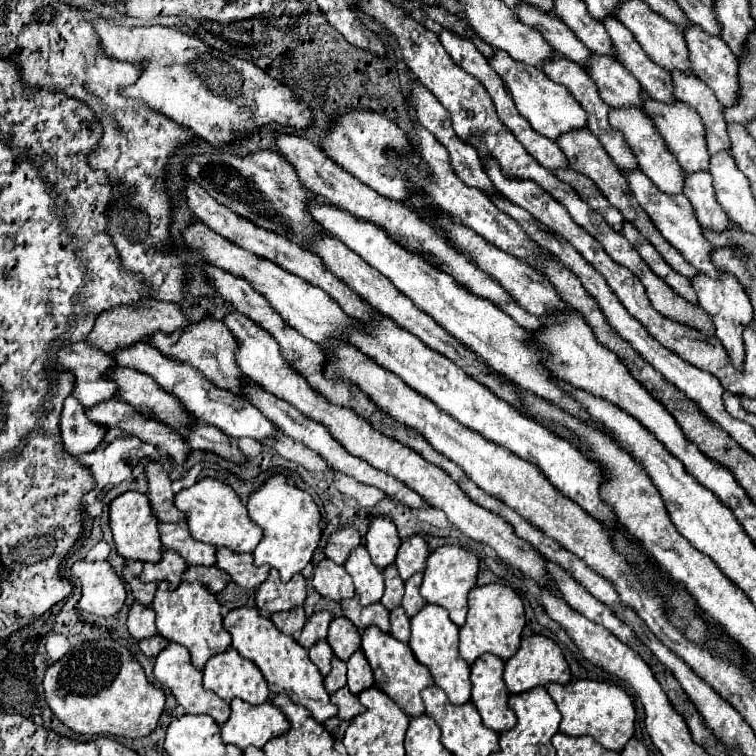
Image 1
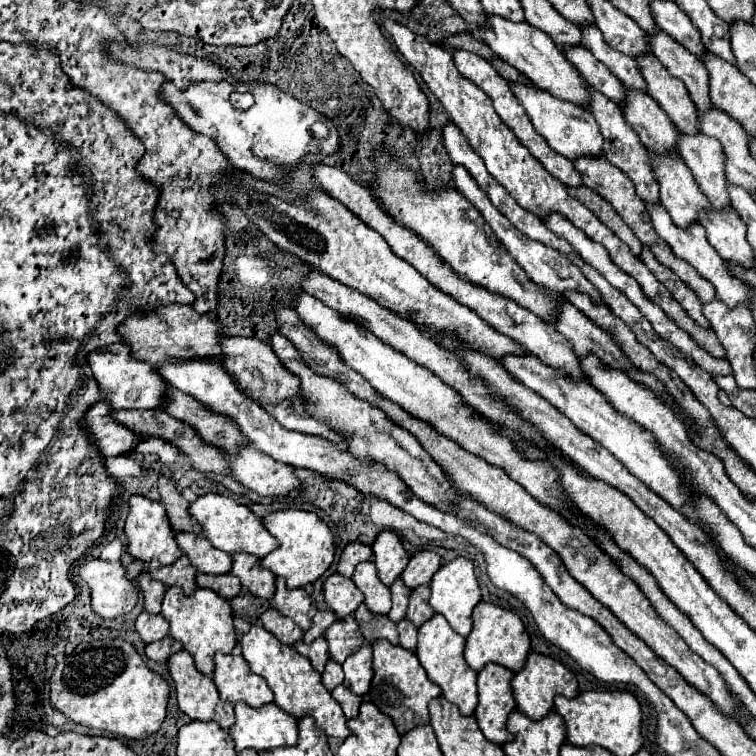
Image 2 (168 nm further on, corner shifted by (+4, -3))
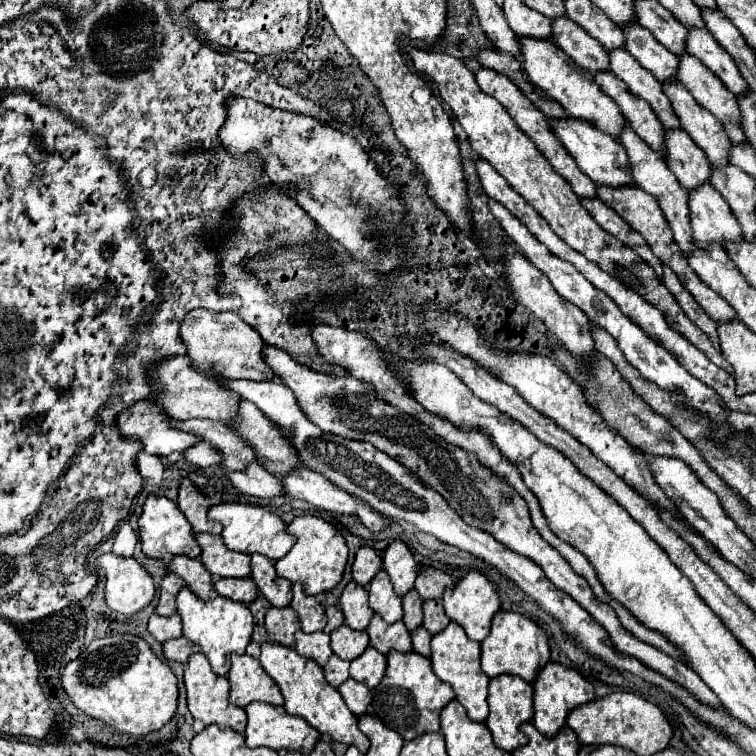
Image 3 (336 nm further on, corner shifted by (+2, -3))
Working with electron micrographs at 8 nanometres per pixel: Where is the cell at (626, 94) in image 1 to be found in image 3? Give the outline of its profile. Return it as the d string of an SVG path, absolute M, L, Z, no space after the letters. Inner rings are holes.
M667 129L667 167L677 175L679 183L687 189L697 189L711 179L711 163L707 155L693 143L683 129Z

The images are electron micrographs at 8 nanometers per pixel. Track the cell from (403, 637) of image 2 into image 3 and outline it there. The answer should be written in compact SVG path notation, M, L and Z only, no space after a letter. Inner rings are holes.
M419 627L415 631L411 631L411 637L413 637L413 649L419 653L419 655L425 655L429 657L431 655L431 633L425 629L425 627Z

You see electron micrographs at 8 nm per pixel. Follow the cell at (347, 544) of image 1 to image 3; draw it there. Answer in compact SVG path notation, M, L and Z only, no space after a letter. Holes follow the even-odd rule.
M361 547L357 551L357 557L355 557L355 563L353 563L353 579L359 583L359 585L369 585L369 581L383 569L383 559L381 555L371 549L371 547Z

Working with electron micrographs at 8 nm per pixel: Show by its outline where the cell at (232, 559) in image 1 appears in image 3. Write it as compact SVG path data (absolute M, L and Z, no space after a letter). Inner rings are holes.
M253 555L251 559L253 581L257 583L259 591L267 597L273 607L287 607L293 599L293 583L287 579L279 579L275 573L275 563L265 555Z

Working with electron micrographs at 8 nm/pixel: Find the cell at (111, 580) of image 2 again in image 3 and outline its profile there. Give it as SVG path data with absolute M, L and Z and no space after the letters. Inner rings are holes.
M105 553L97 559L97 565L105 571L105 599L113 611L131 615L153 601L157 587L147 569L133 557Z

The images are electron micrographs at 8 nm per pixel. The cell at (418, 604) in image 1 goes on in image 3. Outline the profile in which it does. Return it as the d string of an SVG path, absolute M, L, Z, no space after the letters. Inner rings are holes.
M439 599L437 601L425 601L423 603L423 613L425 613L423 627L429 633L433 633L433 635L437 635L439 631L443 631L451 623L451 619L447 619L447 615L443 611L443 603Z

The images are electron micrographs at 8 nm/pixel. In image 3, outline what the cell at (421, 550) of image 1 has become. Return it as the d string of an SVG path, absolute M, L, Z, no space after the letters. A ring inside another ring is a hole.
M425 567L415 581L415 589L419 591L421 597L425 597L425 601L441 599L443 593L453 587L455 587L453 577L439 569L433 569L433 567Z

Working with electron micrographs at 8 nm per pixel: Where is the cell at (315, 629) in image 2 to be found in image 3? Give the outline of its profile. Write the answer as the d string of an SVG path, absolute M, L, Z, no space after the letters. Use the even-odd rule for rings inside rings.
M327 607L327 619L329 619L329 623L327 623L327 627L325 627L327 633L331 633L333 629L337 629L339 625L345 623L345 617L343 617L341 607Z

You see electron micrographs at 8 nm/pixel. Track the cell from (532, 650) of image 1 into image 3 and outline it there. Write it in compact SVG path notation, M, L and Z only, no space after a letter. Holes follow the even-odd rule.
M547 663L537 681L533 683L533 705L535 705L535 717L533 717L533 725L545 735L545 737L555 737L559 735L559 731L567 725L567 715L569 711L573 711L575 707L589 703L595 699L595 687L575 669L569 669L561 663Z

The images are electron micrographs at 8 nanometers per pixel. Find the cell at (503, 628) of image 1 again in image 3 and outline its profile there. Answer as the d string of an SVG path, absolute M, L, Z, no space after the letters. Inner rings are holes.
M499 611L493 619L489 637L481 643L481 667L489 677L499 675L517 675L523 681L533 683L543 669L543 665L549 663L551 651L549 651L549 637L547 633L529 617L523 617L519 613L507 613Z

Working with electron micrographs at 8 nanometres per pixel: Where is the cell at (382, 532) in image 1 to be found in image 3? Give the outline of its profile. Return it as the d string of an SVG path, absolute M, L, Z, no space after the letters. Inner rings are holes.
M393 541L383 553L383 567L391 577L395 593L403 597L413 589L413 583L421 571L421 565L415 561L411 549L403 541Z

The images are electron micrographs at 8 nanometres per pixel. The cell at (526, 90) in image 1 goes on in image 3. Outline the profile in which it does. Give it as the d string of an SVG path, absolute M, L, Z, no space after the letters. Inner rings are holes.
M563 119L563 121L551 121L555 135L563 143L563 147L573 155L577 161L579 169L587 173L593 183L605 185L605 187L627 187L629 183L633 185L633 175L631 175L631 163L627 157L627 151L619 141L615 141L611 135L599 131L591 123L579 121L579 119Z

